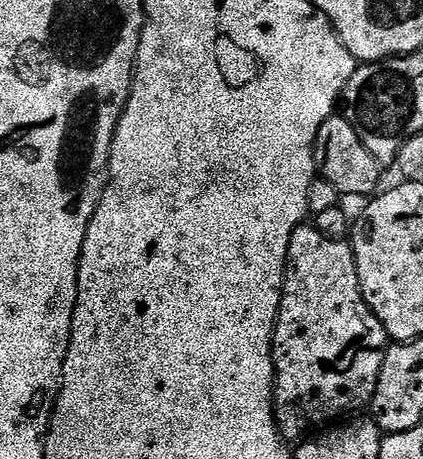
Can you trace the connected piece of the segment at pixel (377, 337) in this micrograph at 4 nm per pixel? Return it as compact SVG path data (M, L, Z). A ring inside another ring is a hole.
M313 225L297 228L289 241L287 273L283 276L283 296L271 346L275 362L275 422L279 424L279 433L284 440L302 440L316 430L315 423L330 424L352 413L362 412L359 410L362 407L364 410L375 395L383 353L388 346L387 330L381 321L377 321L359 292L357 265L350 242L325 237L325 233Z

